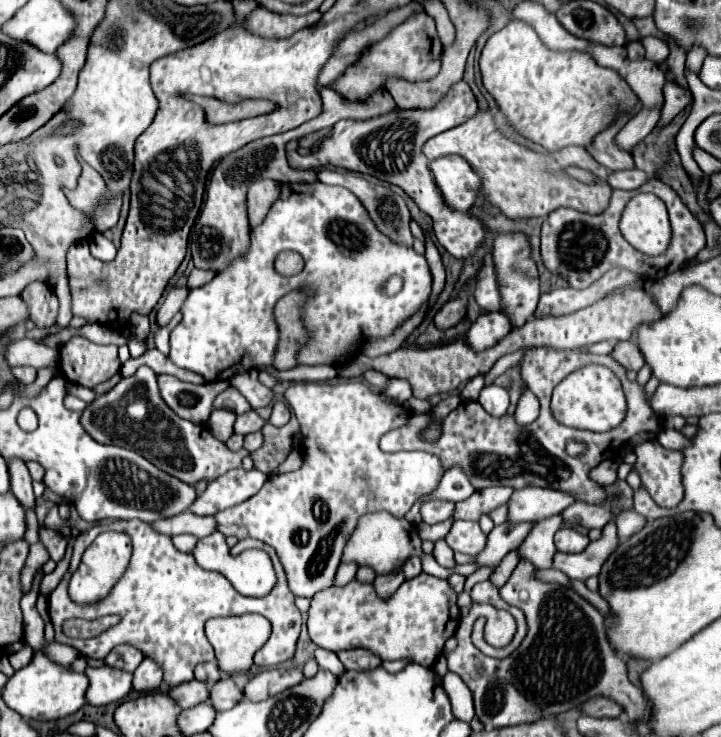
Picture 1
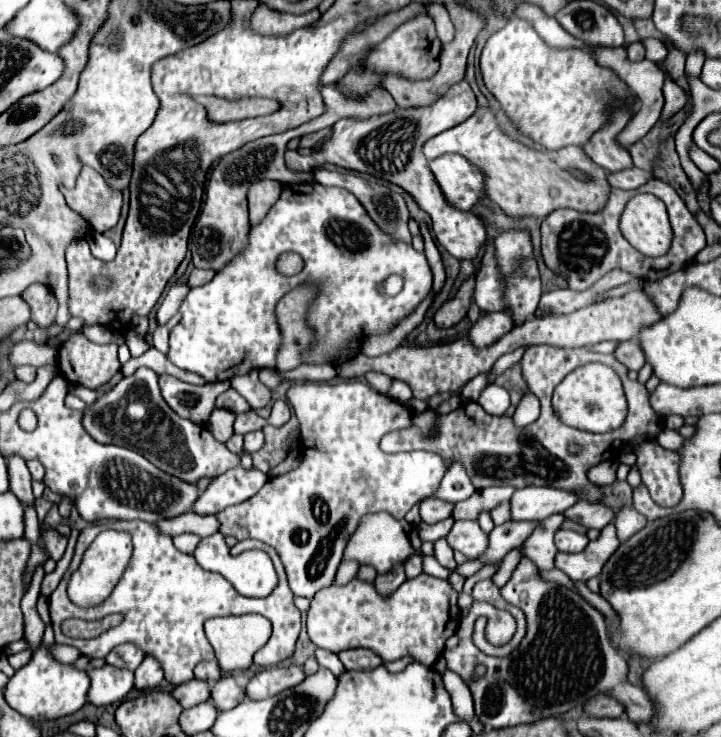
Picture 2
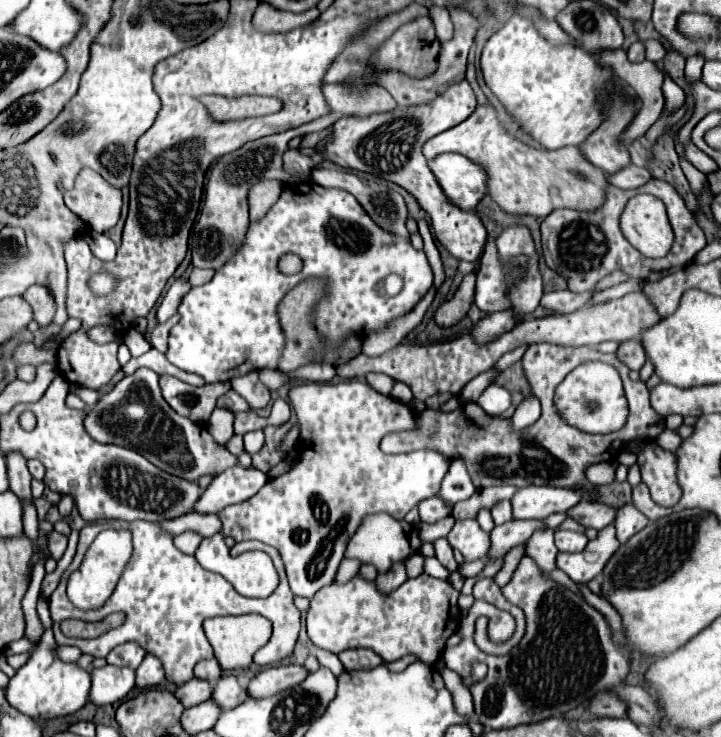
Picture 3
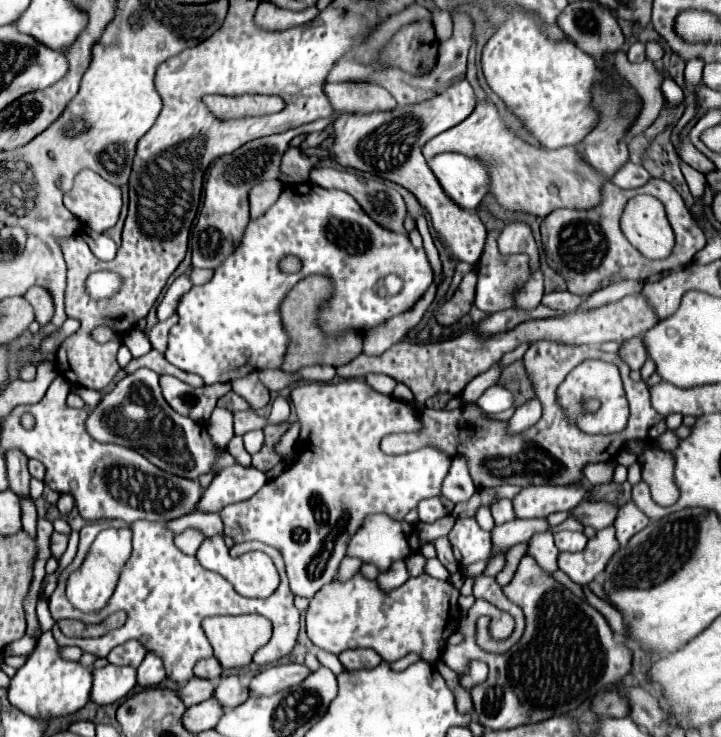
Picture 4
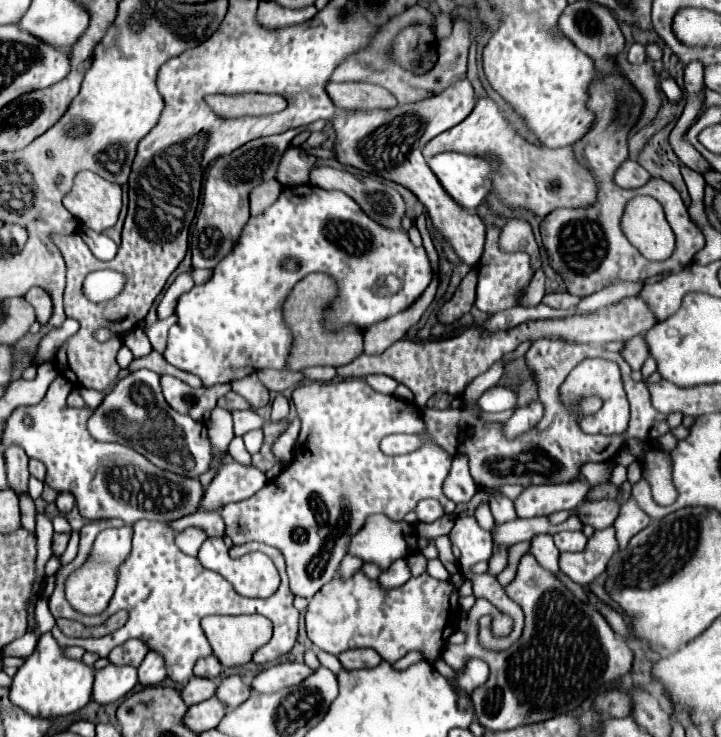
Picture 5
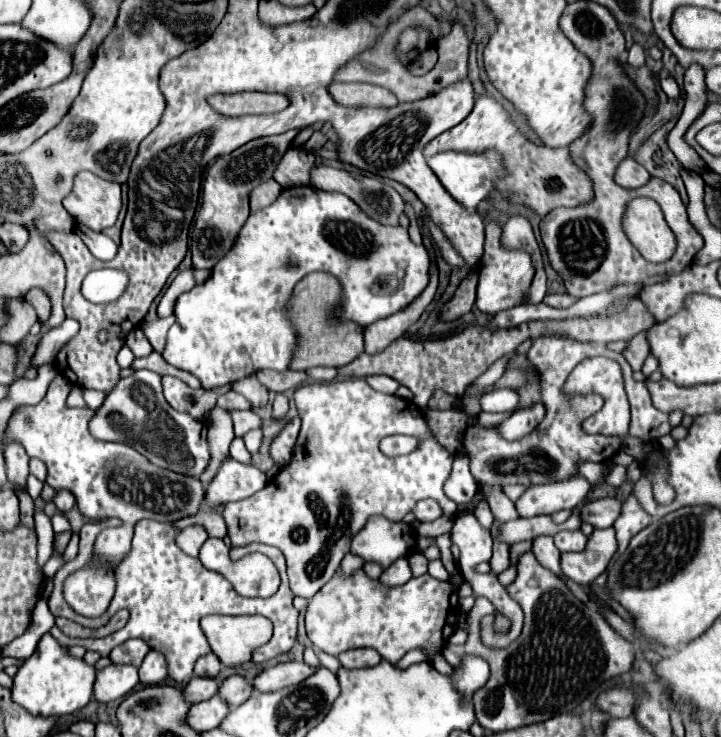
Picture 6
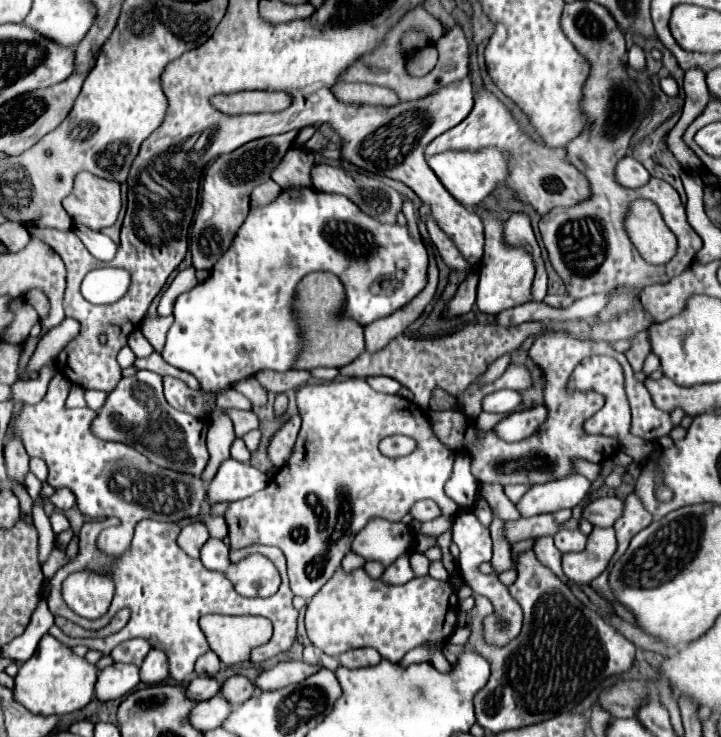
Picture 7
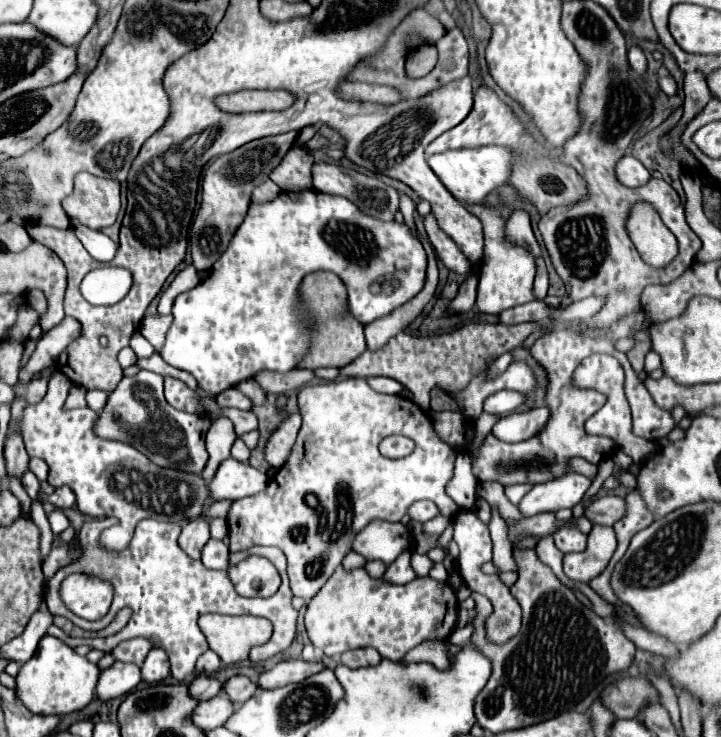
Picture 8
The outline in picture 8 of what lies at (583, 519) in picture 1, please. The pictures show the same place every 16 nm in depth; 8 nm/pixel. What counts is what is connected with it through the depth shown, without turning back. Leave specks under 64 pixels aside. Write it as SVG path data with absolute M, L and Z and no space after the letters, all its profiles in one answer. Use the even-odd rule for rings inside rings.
M604 496L604 498L596 498L592 504L586 506L584 516L594 522L594 524L602 524L602 526L614 526L614 522L618 522L626 512L626 500L620 496Z

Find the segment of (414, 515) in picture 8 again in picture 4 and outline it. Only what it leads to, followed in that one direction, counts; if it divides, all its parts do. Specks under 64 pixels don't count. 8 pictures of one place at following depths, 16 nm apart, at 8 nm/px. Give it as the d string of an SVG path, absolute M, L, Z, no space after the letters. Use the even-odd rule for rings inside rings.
M432 498L422 500L422 502L416 506L416 512L418 512L420 522L436 522L438 518L446 516L440 500L432 500Z

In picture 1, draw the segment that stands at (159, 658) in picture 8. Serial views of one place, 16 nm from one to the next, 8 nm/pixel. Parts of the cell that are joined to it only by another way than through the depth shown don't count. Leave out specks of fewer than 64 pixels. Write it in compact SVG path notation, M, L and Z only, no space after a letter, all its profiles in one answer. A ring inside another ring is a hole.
M144 658L142 664L134 670L134 690L136 692L152 692L162 684L162 668L152 660Z

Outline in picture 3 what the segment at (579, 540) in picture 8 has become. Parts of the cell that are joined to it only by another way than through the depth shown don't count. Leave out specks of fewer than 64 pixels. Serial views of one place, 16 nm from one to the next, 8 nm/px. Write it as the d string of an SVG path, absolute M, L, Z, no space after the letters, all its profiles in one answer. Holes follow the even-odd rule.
M570 530L556 532L554 540L556 540L556 548L560 552L580 552L588 544L588 538L582 532L570 532Z

